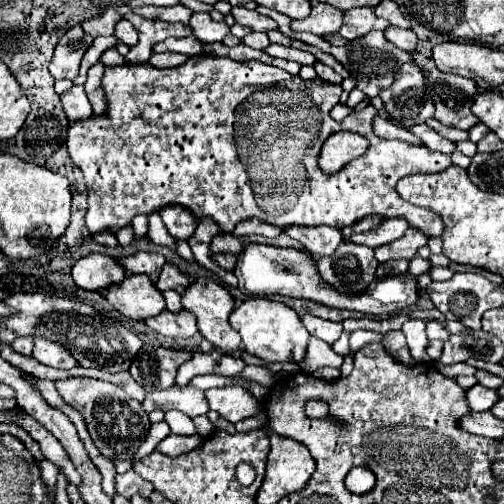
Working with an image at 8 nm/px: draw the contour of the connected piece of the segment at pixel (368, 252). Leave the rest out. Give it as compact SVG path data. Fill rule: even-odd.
M344 241L334 255L316 261L320 277L342 295L358 295L374 279L378 261L374 251L364 245Z

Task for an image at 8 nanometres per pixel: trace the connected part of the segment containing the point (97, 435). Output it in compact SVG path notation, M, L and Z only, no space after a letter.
M92 377L58 379L54 381L54 385L58 393L62 395L62 399L82 413L94 445L106 459L112 459L112 461L116 459L132 461L134 459L134 453L138 451L142 443L142 435L146 439L148 429L150 429L148 413L142 411L142 405L138 401L134 401L132 397L126 399L124 389L112 383L106 383L106 381L92 379Z

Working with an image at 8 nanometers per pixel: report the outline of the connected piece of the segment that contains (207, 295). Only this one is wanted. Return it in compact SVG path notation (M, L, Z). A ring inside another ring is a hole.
M202 277L202 279L196 279L188 289L186 293L182 295L182 307L190 313L196 315L198 319L198 329L202 333L202 337L206 337L214 347L218 347L222 353L234 353L240 349L240 335L230 327L228 323L228 317L234 309L234 299L232 295L228 293L228 289L224 285L220 285L218 281L214 279L208 279L208 277Z

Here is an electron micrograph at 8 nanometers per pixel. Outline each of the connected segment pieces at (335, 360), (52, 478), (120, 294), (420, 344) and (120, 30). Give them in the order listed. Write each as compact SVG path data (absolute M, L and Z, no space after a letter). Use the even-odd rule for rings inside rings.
M310 337L308 353L306 353L304 361L300 363L300 369L310 373L310 371L320 369L320 367L340 367L342 361L344 361L344 357L338 355L328 343Z
M48 459L40 461L40 471L42 471L42 481L50 493L50 499L54 499L56 493L56 477L58 477L58 467L54 463L50 463Z
M130 275L122 283L110 285L106 299L128 319L154 317L166 309L162 293L146 275Z
M408 319L402 325L402 333L408 339L408 347L412 353L412 359L416 363L430 363L430 357L426 353L426 345L428 345L428 337L426 337L426 323L420 319Z
M120 19L120 21L116 23L114 35L116 35L122 43L126 43L126 45L130 45L130 47L138 43L138 33L136 33L136 29L130 25L130 21L126 21L126 19Z

